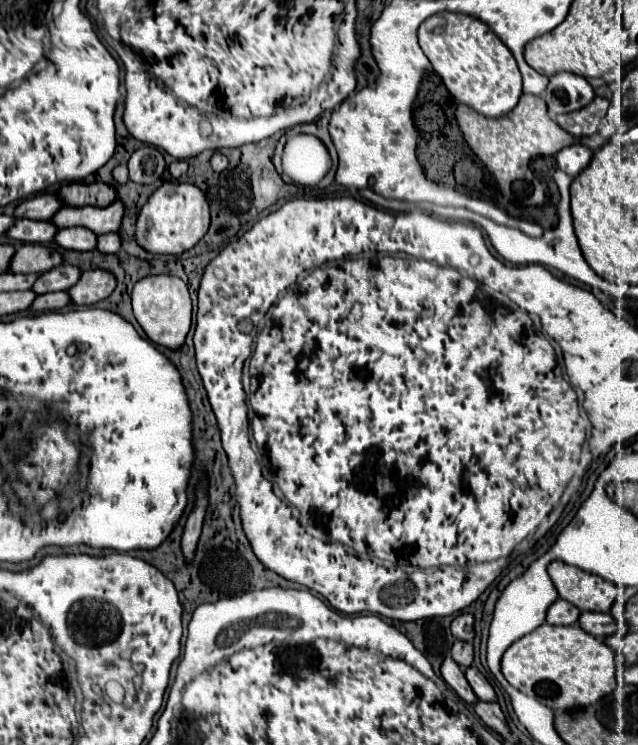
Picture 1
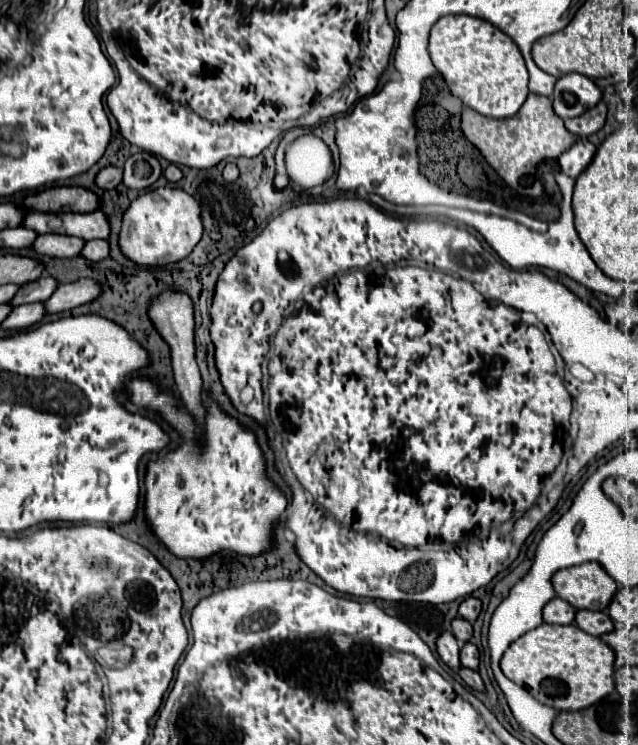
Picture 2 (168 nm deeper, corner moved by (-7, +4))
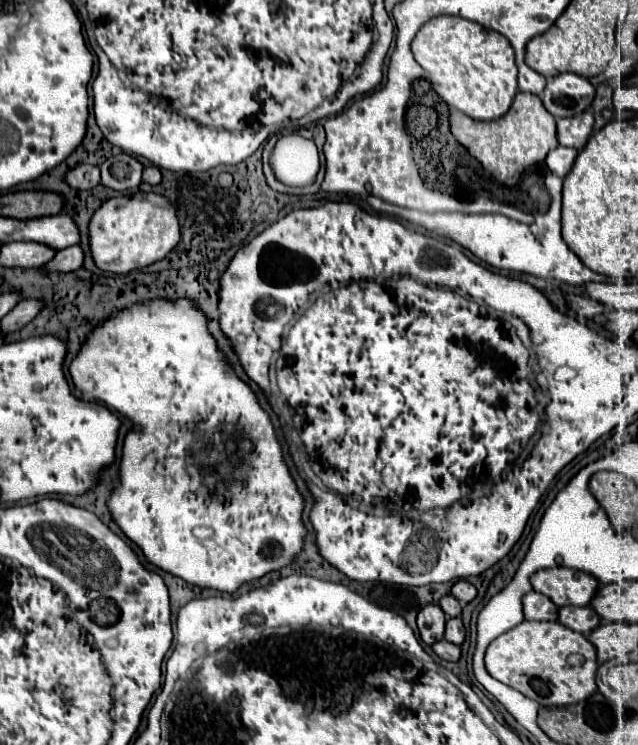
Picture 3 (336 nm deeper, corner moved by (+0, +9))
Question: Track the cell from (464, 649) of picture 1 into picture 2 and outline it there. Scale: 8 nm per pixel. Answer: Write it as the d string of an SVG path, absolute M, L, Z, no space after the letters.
M457 616L457 618L453 618L451 628L453 628L453 634L455 634L455 638L457 638L459 644L471 640L471 632L473 632L473 628L471 628L471 622L469 622L469 620L463 620L461 616Z

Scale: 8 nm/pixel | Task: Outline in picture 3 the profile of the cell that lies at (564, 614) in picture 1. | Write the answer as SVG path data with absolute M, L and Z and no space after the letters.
M532 591L524 597L524 617L528 621L556 621L558 607L542 593Z

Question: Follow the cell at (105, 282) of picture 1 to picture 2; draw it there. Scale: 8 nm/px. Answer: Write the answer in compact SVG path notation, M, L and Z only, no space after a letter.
M77 280L73 284L65 284L59 286L49 300L43 302L45 306L45 314L57 314L57 312L65 312L71 310L79 304L91 302L93 298L97 298L101 292L99 284L95 280Z

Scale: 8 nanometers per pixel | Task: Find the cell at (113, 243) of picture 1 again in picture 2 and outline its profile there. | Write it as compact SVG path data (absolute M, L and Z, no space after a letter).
M95 240L95 242L85 242L81 256L89 262L101 262L103 258L109 256L109 242L107 240Z

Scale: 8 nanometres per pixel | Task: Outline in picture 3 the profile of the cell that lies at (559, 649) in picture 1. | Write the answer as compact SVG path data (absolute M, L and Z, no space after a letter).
M522 621L488 645L484 661L494 679L538 701L542 707L574 705L598 691L594 681L598 669L594 645L582 633L576 633L558 621Z

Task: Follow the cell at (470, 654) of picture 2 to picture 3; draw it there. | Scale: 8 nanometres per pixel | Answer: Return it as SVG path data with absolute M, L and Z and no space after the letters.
M456 617L456 619L448 619L446 621L446 633L444 633L444 639L450 641L450 643L456 643L456 645L462 645L464 643L464 625L462 621Z

